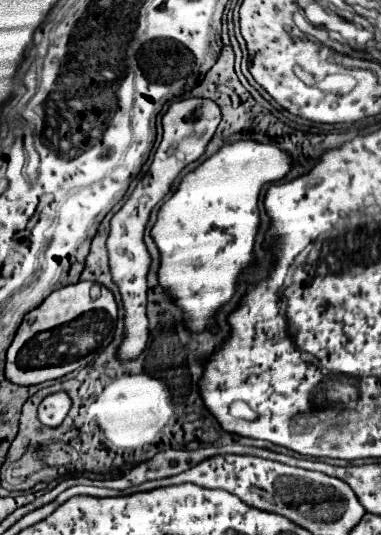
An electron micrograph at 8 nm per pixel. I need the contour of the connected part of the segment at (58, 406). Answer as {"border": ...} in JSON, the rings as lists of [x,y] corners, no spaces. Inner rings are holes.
{"border":[[[52,393],[40,403],[38,417],[44,425],[58,427],[68,411],[70,411],[70,397],[66,393]]]}

